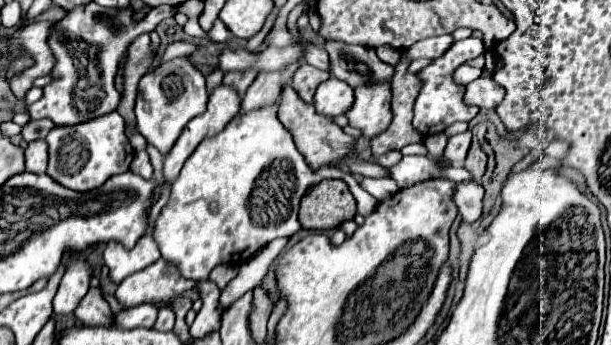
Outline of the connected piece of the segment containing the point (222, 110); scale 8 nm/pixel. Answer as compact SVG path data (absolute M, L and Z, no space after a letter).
M218 85L216 89L212 89L208 97L208 109L184 127L178 141L164 157L164 177L168 179L168 183L178 177L184 161L192 155L202 139L220 133L228 125L228 121L238 115L240 101L240 95L228 85Z

